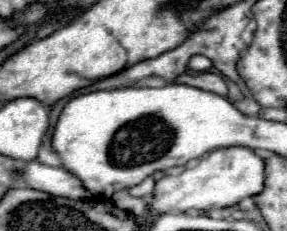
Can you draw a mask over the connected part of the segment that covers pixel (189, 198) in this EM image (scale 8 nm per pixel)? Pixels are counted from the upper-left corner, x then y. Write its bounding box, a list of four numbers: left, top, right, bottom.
[153,147,265,213]

